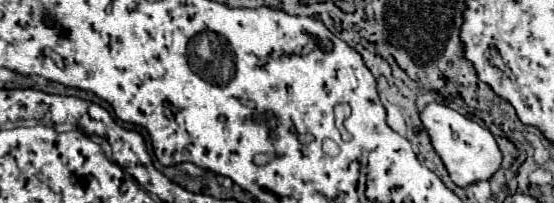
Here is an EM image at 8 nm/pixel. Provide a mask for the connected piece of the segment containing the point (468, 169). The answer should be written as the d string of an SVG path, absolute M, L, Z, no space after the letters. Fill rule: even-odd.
M430 102L420 110L420 120L424 124L424 130L428 132L428 138L436 150L436 154L442 158L450 180L456 186L466 186L472 184L476 180L488 180L502 162L502 154L498 150L498 144L494 140L494 136L482 128L480 124L476 124L474 120L458 114L456 110L452 110L446 104L438 104L438 102Z

